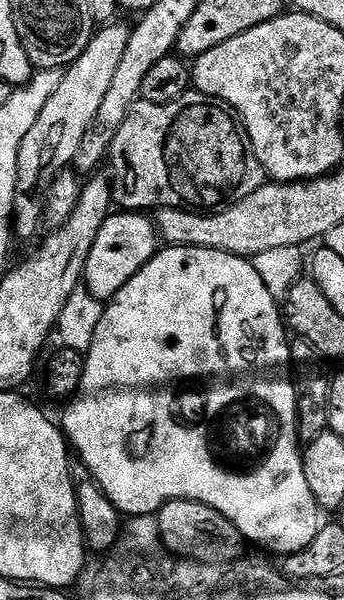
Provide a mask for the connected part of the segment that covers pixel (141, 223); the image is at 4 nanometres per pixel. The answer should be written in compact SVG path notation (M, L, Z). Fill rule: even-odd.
M113 212L99 228L95 244L91 244L91 256L87 256L83 285L101 302L108 302L147 264L159 249L159 235L152 217L141 212Z

